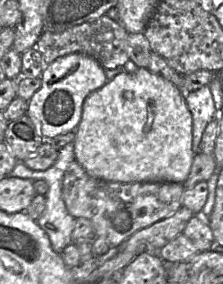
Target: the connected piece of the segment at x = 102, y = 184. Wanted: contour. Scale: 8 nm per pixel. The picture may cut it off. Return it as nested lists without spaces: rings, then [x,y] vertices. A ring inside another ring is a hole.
[[[73,160],[65,171],[62,197],[68,212],[74,217],[89,219],[95,235],[117,248],[131,235],[176,212],[182,206],[185,187],[174,182],[120,183],[89,175]]]

